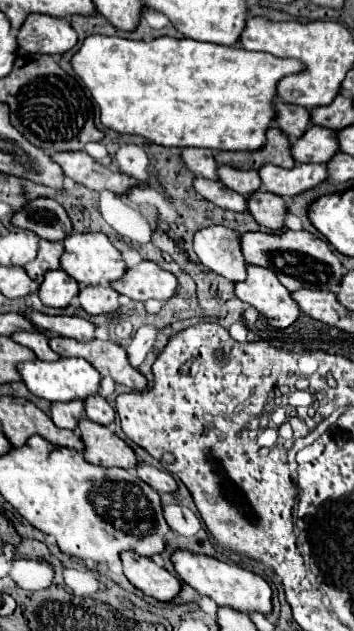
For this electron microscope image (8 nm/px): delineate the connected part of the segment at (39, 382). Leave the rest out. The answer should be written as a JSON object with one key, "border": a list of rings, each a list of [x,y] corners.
{"border":[[[60,358],[56,362],[22,362],[20,364],[20,374],[28,390],[38,396],[46,398],[50,402],[72,402],[72,400],[86,400],[90,396],[96,396],[100,390],[102,376],[100,372],[88,364],[84,358]]]}

